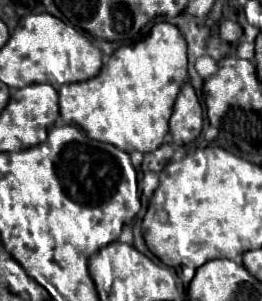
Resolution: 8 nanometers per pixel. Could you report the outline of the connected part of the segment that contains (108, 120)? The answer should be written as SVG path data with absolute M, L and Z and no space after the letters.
M166 21L156 23L150 35L140 43L118 47L96 77L82 83L62 85L58 90L60 117L66 125L78 125L80 129L84 129L86 135L92 137L94 141L110 143L126 153L156 151L164 143L164 137L168 135L172 105L176 101L180 87L186 83L186 75L188 75L186 63L188 63L186 41L178 31L178 27Z

